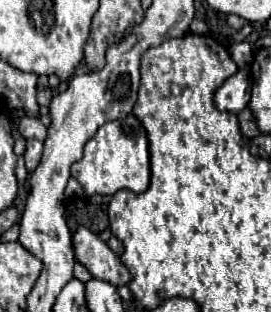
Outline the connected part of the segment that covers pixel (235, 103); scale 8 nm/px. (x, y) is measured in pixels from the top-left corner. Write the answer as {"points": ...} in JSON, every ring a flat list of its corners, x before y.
{"points":[[241,69,233,77,229,77,217,91,215,91,215,107,227,113,239,113,249,103,251,91,251,73]]}

